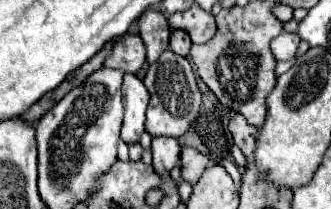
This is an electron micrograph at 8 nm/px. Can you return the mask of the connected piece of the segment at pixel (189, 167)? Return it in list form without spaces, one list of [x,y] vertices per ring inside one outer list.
[[[188,146],[182,147],[180,155],[180,167],[182,167],[182,179],[196,183],[198,175],[210,165],[208,156]]]

